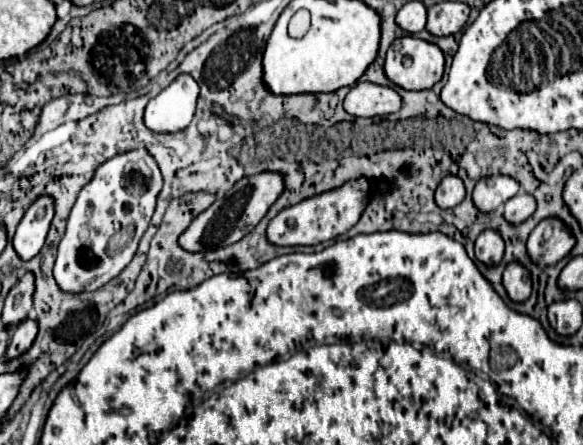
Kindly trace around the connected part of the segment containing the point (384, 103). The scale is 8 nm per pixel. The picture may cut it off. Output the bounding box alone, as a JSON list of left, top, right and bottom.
[345,82,401,118]

